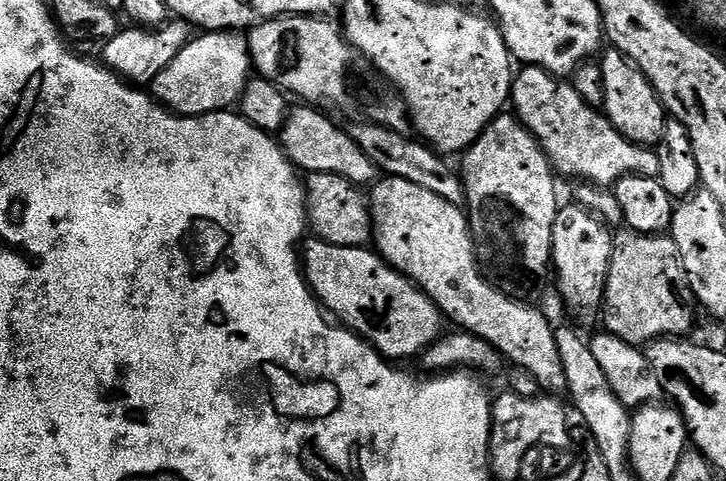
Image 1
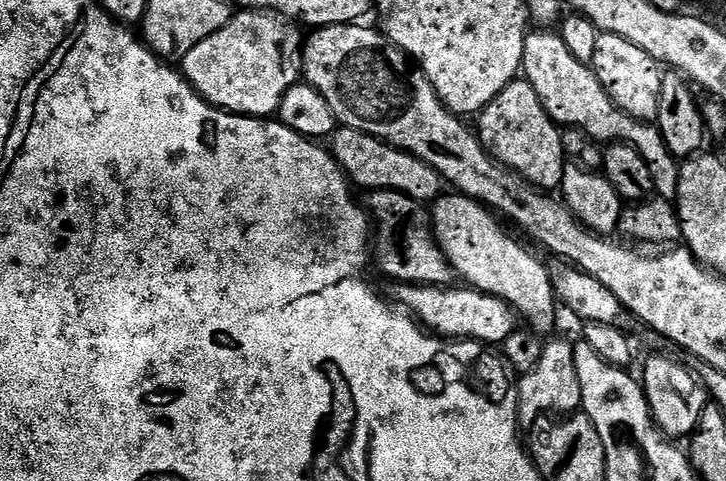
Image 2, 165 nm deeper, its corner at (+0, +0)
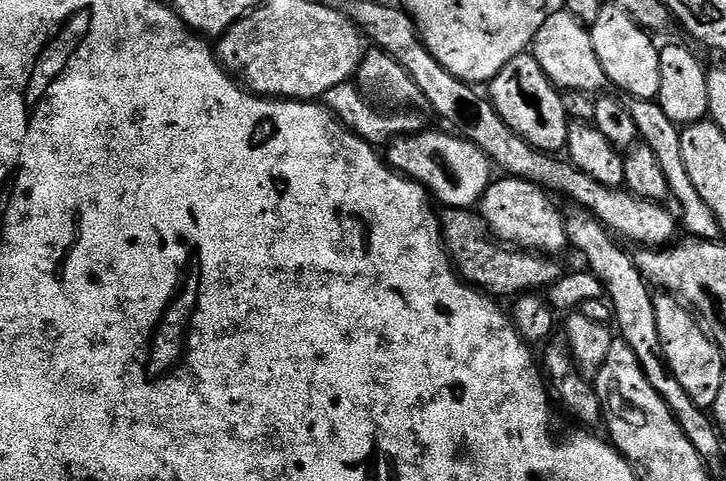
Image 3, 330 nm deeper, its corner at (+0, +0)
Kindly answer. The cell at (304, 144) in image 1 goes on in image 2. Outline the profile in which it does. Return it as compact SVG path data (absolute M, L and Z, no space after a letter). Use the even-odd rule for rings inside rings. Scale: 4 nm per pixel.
M341 127L331 137L330 151L332 157L340 164L344 175L357 189L385 188L401 192L421 202L435 202L442 195L442 189L440 189L442 181L438 170L434 170L426 162L422 162L422 158L409 152L403 152L401 148L396 148L384 140L374 138L362 130Z

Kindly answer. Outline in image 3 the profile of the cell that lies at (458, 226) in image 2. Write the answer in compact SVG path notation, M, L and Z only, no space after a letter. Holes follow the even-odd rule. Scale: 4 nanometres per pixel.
M496 178L486 190L478 211L497 240L537 254L560 254L569 247L565 213L552 205L553 197L528 180Z

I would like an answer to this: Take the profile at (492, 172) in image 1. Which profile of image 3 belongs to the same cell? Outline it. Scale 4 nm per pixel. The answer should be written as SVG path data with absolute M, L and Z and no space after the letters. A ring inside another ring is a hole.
M531 51L518 58L510 58L502 70L487 85L486 95L494 110L527 144L533 144L539 152L556 154L568 143L569 118L562 106L562 92L546 78L546 70L538 66Z

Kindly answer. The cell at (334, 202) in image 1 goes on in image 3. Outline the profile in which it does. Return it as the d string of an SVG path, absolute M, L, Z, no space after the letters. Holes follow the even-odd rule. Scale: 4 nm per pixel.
M444 208L442 212L444 247L460 274L460 278L474 288L493 297L517 298L524 293L547 290L560 281L566 272L559 259L548 254L537 254L522 248L509 246L496 239L479 211L471 208Z

